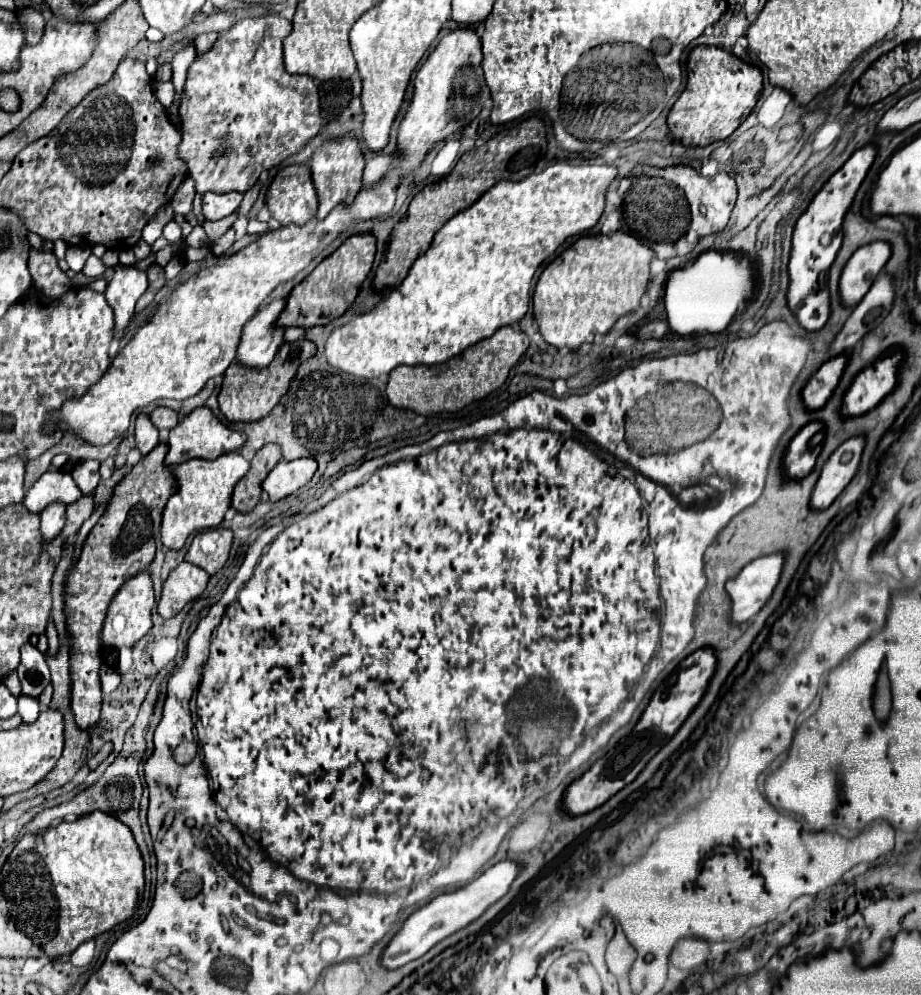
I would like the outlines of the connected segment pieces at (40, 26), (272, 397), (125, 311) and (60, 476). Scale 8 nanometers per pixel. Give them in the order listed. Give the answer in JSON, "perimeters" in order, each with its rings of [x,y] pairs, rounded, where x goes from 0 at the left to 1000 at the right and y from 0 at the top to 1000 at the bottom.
{"perimeters":[[[[27,6],[27,8],[18,8],[16,10],[18,16],[23,18],[23,22],[27,22],[27,42],[31,44],[40,44],[47,36],[47,30],[49,30],[49,20],[45,16],[45,12],[40,12],[38,8],[34,6]]],[[[326,342],[316,347],[316,354],[324,353],[324,359],[320,362],[316,362],[314,358],[314,348],[307,348],[296,364],[290,368],[290,370],[283,370],[283,372],[275,372],[275,370],[262,370],[257,364],[253,364],[244,376],[242,376],[242,388],[240,388],[240,394],[236,398],[238,402],[238,410],[240,414],[244,416],[244,420],[249,424],[279,424],[283,420],[288,420],[301,406],[303,402],[312,396],[314,392],[314,386],[322,374],[322,369],[327,364],[330,364],[334,360],[342,357],[343,349],[334,342]]],[[[116,251],[110,261],[114,261],[114,267],[123,269],[123,279],[114,291],[114,302],[123,310],[125,334],[129,334],[140,326],[147,304],[160,291],[160,277],[151,269],[131,267],[125,251]]],[[[53,472],[38,484],[38,488],[27,498],[25,507],[31,515],[42,517],[55,505],[77,507],[84,501],[88,501],[88,492],[79,484],[77,476],[66,472]]]]}

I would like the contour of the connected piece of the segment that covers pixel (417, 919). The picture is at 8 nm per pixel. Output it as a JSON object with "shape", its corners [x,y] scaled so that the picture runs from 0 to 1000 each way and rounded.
{"shape":[[[546,864],[546,866],[529,872],[514,886],[509,886],[509,888],[492,894],[492,896],[477,898],[474,903],[470,903],[461,911],[453,913],[438,927],[438,931],[433,933],[433,937],[425,943],[425,947],[414,957],[414,963],[412,963],[414,971],[420,973],[420,975],[429,975],[429,973],[435,973],[435,971],[440,971],[442,967],[446,967],[451,963],[457,963],[474,947],[479,947],[488,939],[505,933],[507,929],[511,929],[514,925],[518,925],[533,909],[537,909],[542,903],[546,903],[561,878],[564,878],[564,868],[561,866],[555,866],[555,864]]]}

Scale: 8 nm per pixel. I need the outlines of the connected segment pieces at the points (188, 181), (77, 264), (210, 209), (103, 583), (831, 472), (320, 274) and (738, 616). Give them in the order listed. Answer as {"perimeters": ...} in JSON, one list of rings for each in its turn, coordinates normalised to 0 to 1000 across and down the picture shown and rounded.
{"perimeters":[[[[201,179],[201,183],[197,183],[190,197],[186,199],[188,211],[192,215],[205,215],[210,209],[210,197],[212,197],[212,183],[210,179]]],[[[86,245],[86,247],[75,247],[73,249],[73,265],[75,265],[75,269],[79,271],[79,273],[88,273],[88,269],[90,269],[90,265],[92,265],[92,261],[99,257],[99,249],[94,247],[94,245]]],[[[225,193],[220,197],[220,217],[225,221],[240,221],[249,215],[253,215],[264,201],[262,193],[244,193],[244,195],[233,195]]],[[[181,446],[168,448],[160,458],[155,458],[153,464],[149,464],[142,474],[125,488],[123,498],[116,507],[114,517],[107,521],[107,525],[101,529],[97,539],[92,541],[88,549],[88,559],[84,567],[73,575],[71,581],[71,627],[73,627],[73,647],[75,647],[75,675],[77,675],[77,714],[81,718],[81,726],[86,732],[97,732],[107,724],[110,716],[110,685],[107,685],[107,671],[110,671],[110,649],[107,649],[107,635],[112,631],[112,623],[116,617],[116,611],[123,603],[123,599],[129,595],[129,591],[144,579],[149,579],[153,573],[157,573],[166,561],[168,561],[168,539],[173,535],[175,517],[177,511],[192,494],[192,484],[181,468],[177,468],[177,460],[181,456]]],[[[928,438],[915,444],[896,464],[891,470],[891,478],[887,482],[887,488],[883,492],[883,501],[878,503],[878,509],[883,513],[896,513],[902,509],[902,505],[917,492],[917,488],[926,482],[937,452],[937,440]]],[[[403,235],[381,237],[377,239],[359,257],[355,257],[327,285],[322,285],[314,299],[312,308],[301,320],[299,328],[303,330],[340,330],[349,326],[357,326],[359,322],[375,316],[375,312],[383,306],[394,281],[398,279],[403,265],[407,259],[407,239]]],[[[850,557],[826,559],[813,565],[798,581],[794,581],[792,587],[787,587],[787,595],[794,603],[794,627],[813,625],[828,611],[839,597],[848,571]]]]}

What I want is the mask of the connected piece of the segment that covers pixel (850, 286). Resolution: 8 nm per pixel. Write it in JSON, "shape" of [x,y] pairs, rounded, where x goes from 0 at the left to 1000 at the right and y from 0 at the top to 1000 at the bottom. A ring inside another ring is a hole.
{"shape":[[[948,243],[933,249],[922,259],[911,279],[911,302],[915,308],[926,310],[941,295],[965,257],[967,247],[963,243]]]}

